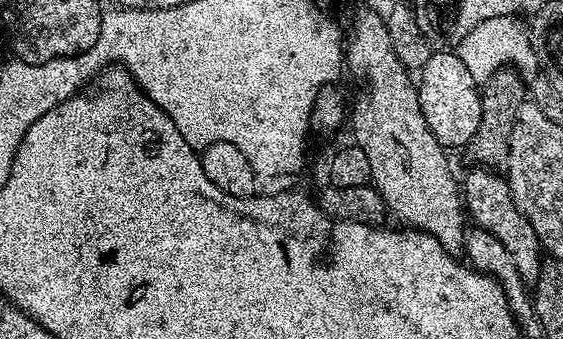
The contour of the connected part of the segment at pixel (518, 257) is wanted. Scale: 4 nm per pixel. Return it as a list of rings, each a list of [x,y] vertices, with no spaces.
[[[473,166],[470,172],[463,176],[463,208],[468,219],[487,234],[495,234],[499,242],[503,242],[506,250],[511,250],[511,258],[526,285],[536,284],[543,267],[542,246],[535,234],[535,226],[527,222],[527,218],[515,206],[513,195],[509,192],[508,179],[500,171],[486,167]]]

